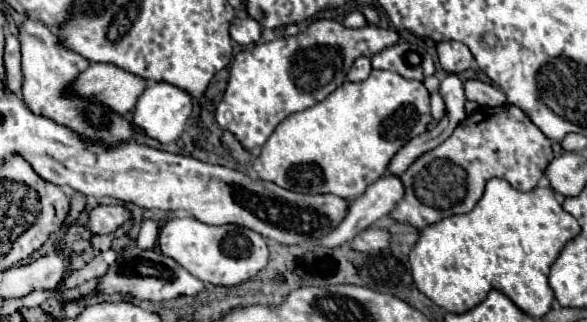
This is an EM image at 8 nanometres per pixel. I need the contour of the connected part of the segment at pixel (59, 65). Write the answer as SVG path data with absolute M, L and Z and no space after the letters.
M26 19L20 25L18 39L22 45L22 73L24 73L22 95L24 103L36 115L44 115L60 125L70 127L74 133L80 133L86 139L98 139L106 145L114 145L118 141L126 141L132 137L134 129L122 115L110 111L108 107L90 103L84 97L64 95L66 85L72 83L88 67L88 59L84 59L76 51L68 51L68 47L62 45L56 33L52 33L44 23L34 19Z

